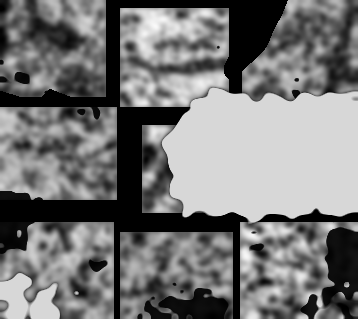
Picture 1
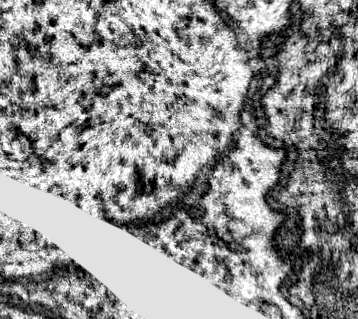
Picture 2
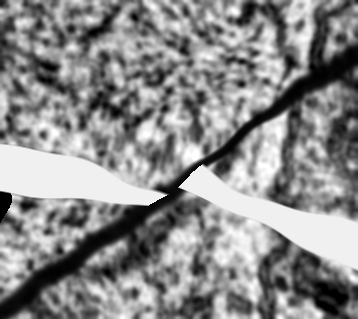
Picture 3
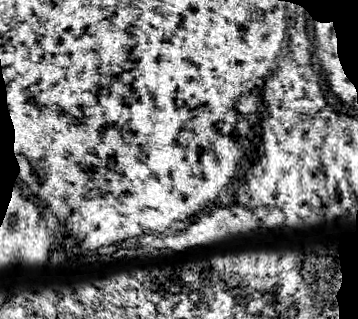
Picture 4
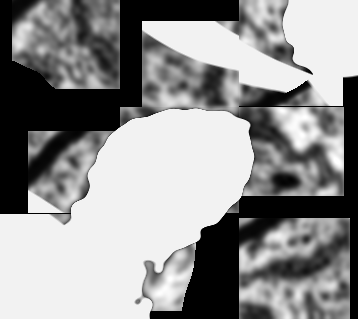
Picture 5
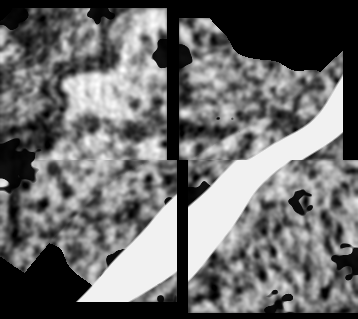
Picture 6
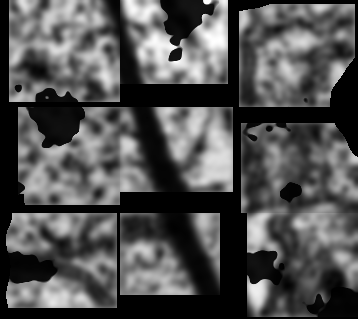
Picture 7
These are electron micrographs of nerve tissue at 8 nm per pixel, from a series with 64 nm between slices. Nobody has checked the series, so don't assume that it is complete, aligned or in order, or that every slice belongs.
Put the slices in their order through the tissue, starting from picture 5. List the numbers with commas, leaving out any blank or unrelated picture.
5, 4, 2, 6, 7, 3, 1

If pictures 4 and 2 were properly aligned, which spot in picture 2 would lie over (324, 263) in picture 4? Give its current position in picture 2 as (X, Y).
(328, 313)

